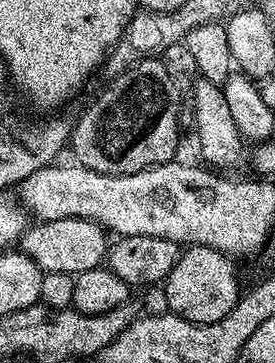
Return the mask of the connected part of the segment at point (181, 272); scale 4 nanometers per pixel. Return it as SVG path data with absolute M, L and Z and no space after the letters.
M192 245L183 248L178 254L176 267L164 282L166 306L169 312L197 325L216 323L224 319L238 306L240 288L238 273L229 256L207 245Z

